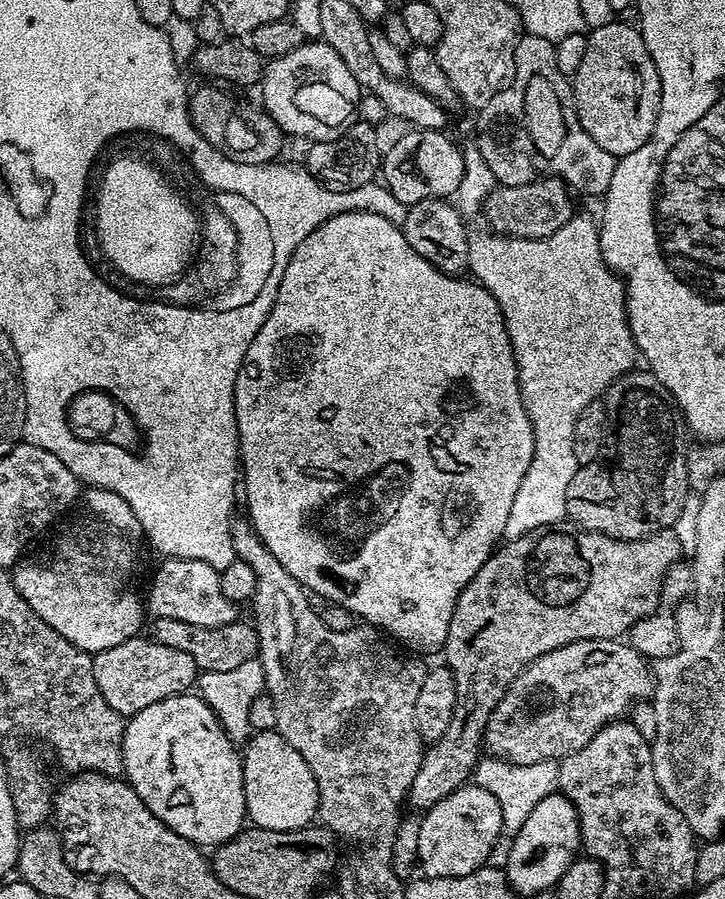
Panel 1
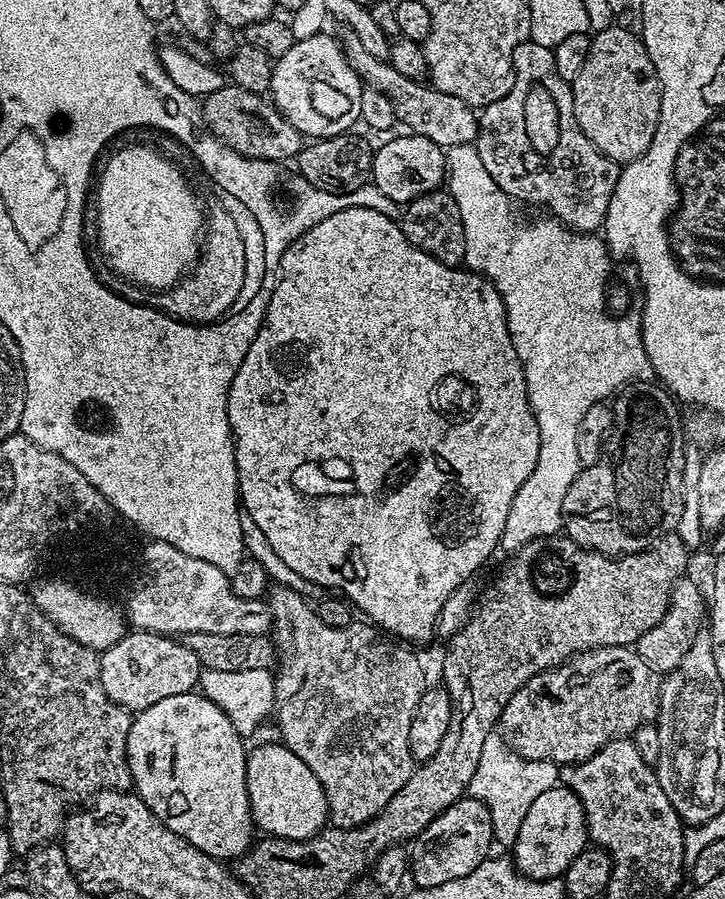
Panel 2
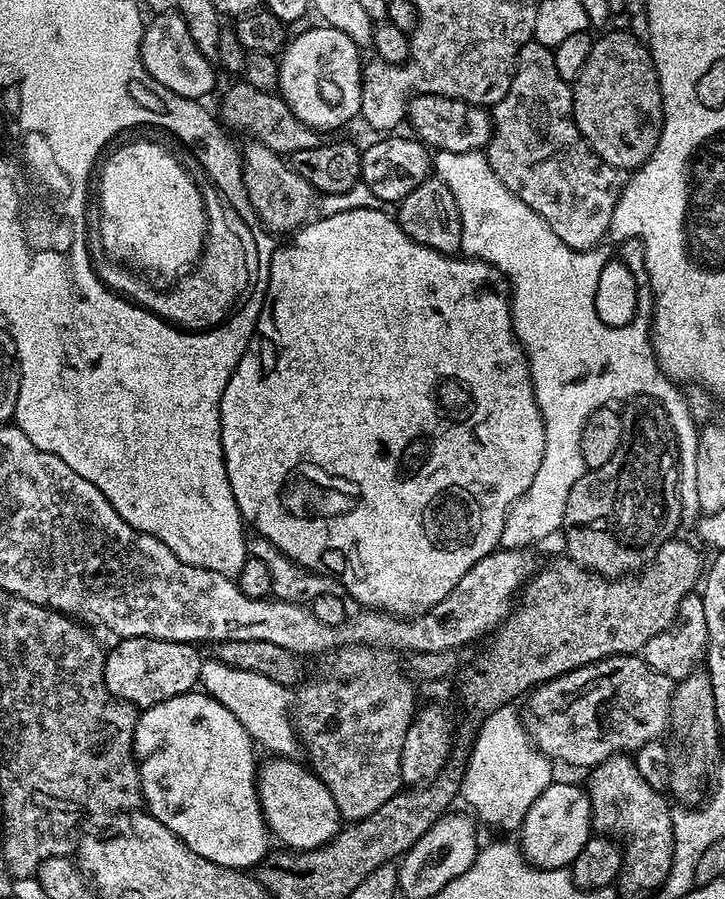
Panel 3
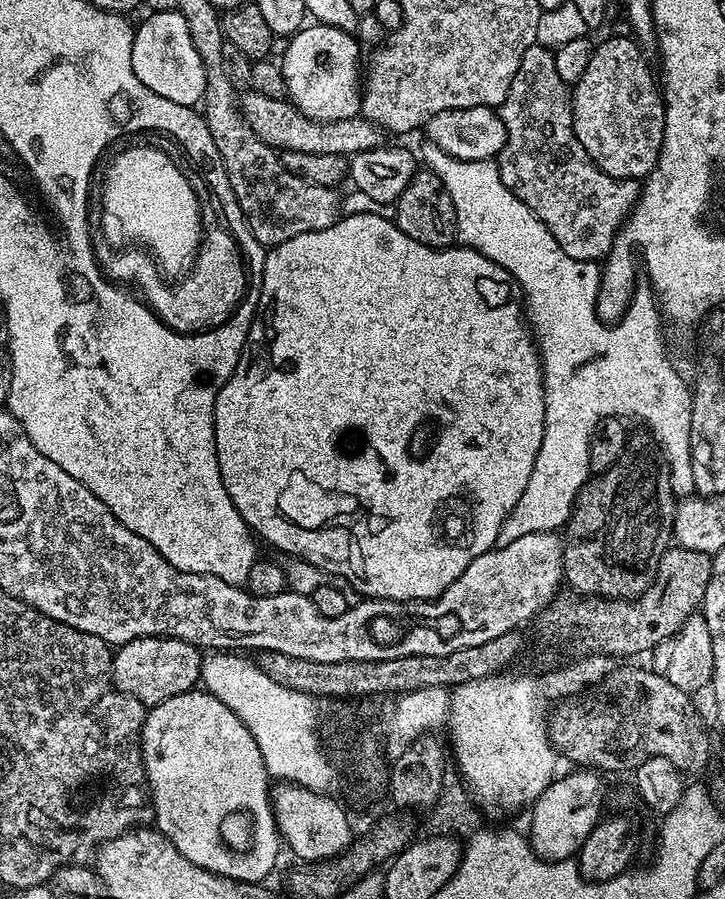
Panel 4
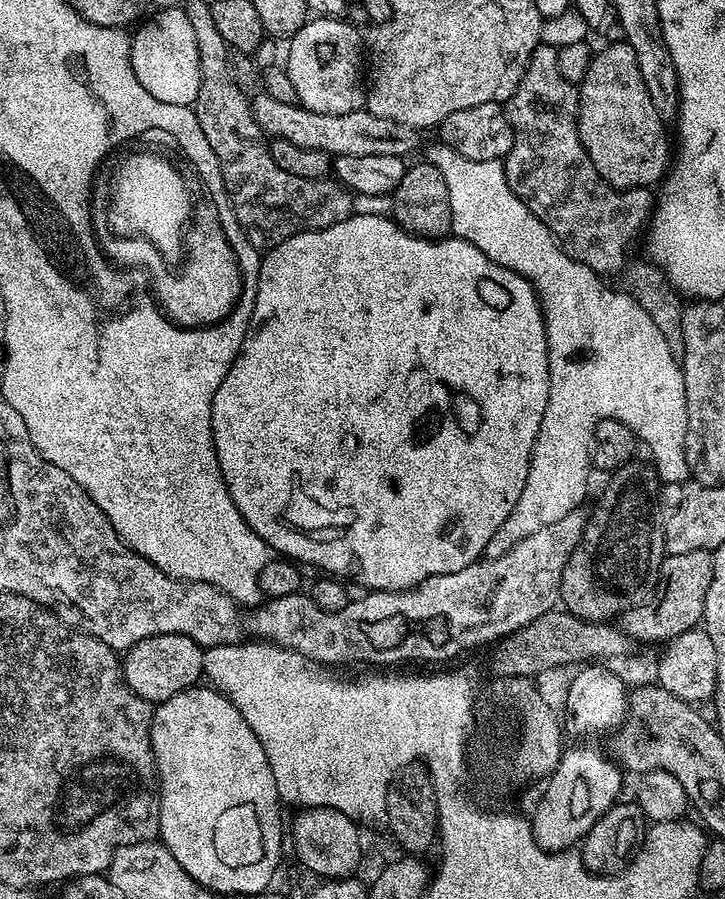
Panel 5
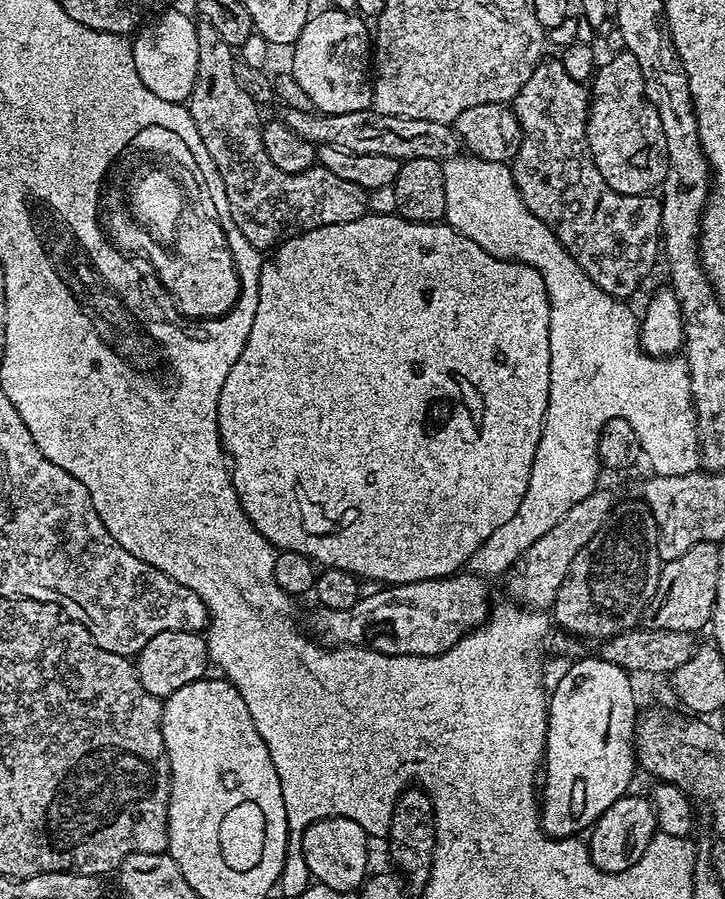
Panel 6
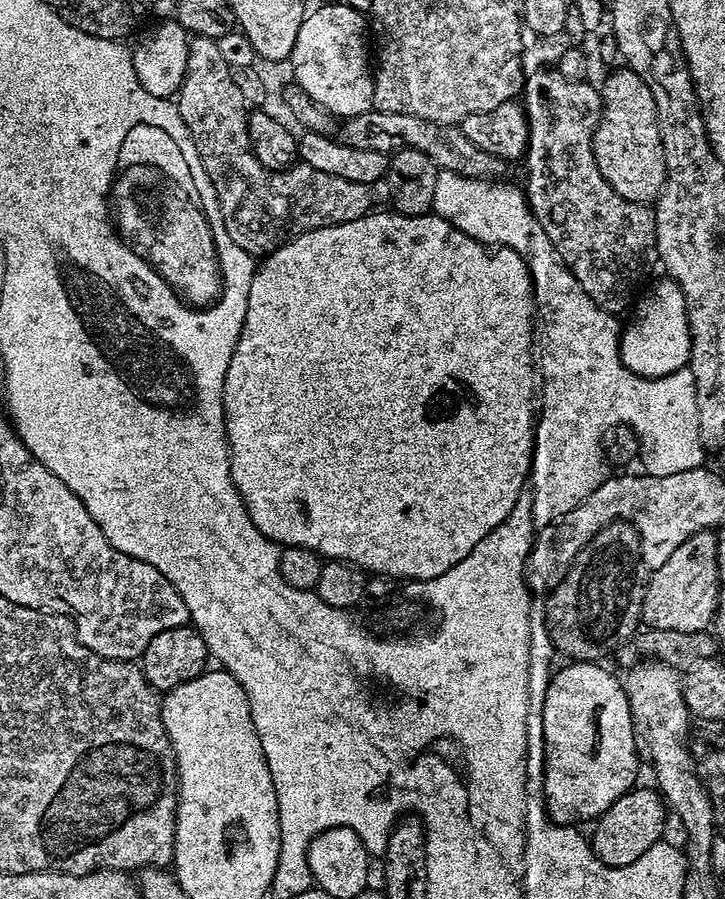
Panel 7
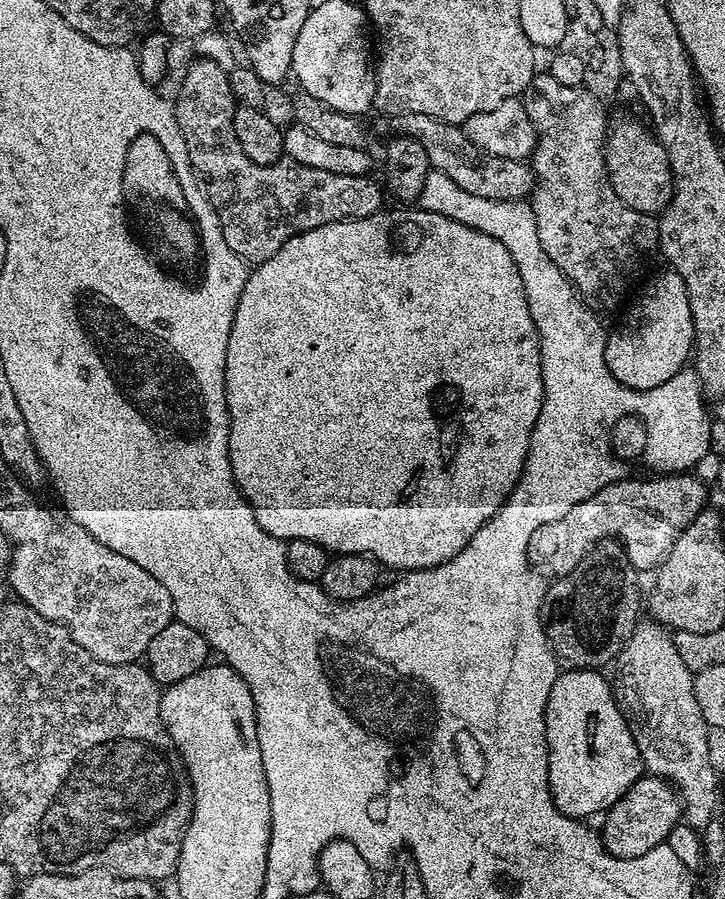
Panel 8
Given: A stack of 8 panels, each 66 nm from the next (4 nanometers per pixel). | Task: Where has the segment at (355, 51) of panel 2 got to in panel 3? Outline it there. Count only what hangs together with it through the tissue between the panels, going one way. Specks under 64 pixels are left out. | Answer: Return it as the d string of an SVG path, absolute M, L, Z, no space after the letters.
M413 95L408 102L407 123L412 123L415 139L429 149L440 152L479 152L487 149L492 137L492 117L487 107L467 104L464 100L444 96Z

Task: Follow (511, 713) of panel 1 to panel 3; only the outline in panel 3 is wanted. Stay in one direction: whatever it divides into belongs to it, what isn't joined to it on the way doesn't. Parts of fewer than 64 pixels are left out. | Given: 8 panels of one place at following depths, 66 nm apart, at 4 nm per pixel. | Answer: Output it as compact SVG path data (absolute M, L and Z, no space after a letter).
M639 655L608 656L531 689L527 697L528 713L525 711L522 716L524 729L532 737L536 749L549 760L561 760L564 764L591 770L611 756L635 754L646 742L661 739L670 728L673 691L673 680L666 674L655 672Z

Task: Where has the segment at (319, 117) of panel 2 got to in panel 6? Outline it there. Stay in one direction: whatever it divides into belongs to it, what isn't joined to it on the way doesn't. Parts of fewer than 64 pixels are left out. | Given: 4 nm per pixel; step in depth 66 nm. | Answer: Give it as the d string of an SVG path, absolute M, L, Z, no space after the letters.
M331 6L325 12L309 15L302 34L296 39L293 50L292 77L306 90L313 109L329 116L350 114L372 108L372 80L370 79L370 28L365 17L356 12L343 12Z

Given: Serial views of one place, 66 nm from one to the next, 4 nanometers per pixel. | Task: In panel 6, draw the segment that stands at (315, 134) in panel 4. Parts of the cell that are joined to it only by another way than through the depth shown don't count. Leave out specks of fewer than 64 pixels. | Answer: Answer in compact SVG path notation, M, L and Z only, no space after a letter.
M289 108L283 113L282 120L303 140L309 140L317 146L328 144L332 148L342 149L343 152L351 152L353 156L386 154L401 162L415 156L443 161L458 152L456 129L452 124L426 122L422 118L402 118L375 110L358 110L350 114L329 116L315 110L303 112Z

